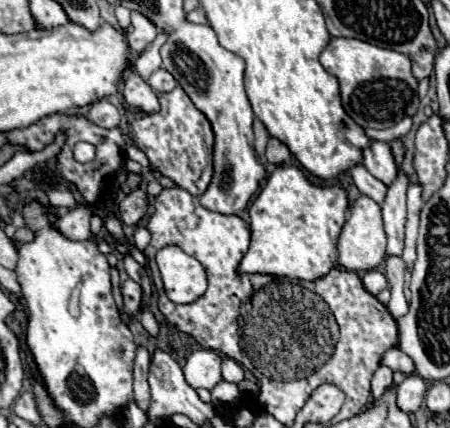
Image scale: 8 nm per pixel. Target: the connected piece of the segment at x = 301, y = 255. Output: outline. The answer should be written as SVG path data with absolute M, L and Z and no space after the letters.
M277 165L249 207L251 245L239 263L241 273L269 273L315 281L337 263L335 243L347 221L349 195L341 185L317 187L295 165Z

